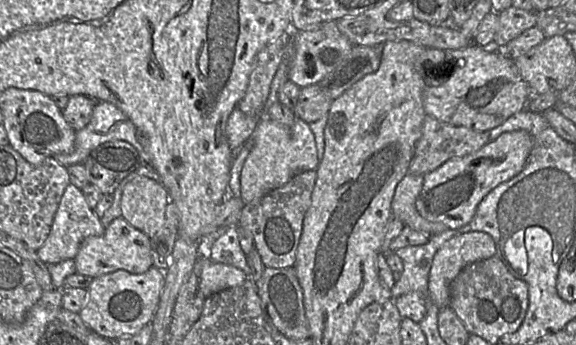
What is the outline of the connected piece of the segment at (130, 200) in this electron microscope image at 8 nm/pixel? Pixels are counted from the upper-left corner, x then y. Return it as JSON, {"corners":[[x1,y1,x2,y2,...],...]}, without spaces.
{"corners":[[137,176,123,189,121,217,151,239,164,224,168,201,168,191,160,181]]}

